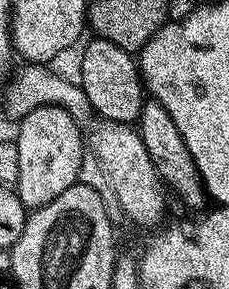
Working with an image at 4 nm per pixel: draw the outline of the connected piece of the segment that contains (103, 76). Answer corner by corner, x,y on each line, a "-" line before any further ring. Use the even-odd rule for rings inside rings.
93,37
91,41
80,58
80,78
78,77
78,85
87,96
89,107
95,113
97,110
103,121
135,123
146,101
137,59
129,51
118,48
118,44
110,44
110,40
105,38

